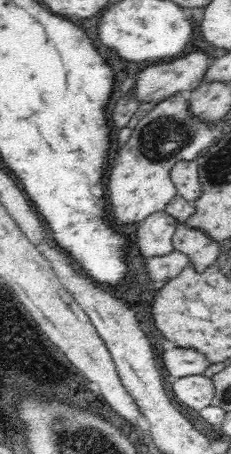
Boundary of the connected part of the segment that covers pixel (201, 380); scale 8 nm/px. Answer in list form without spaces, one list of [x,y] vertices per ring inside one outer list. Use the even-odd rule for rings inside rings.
[[[191,375],[175,379],[171,384],[171,390],[179,402],[193,408],[193,410],[207,408],[211,405],[215,395],[213,381],[203,375]]]

